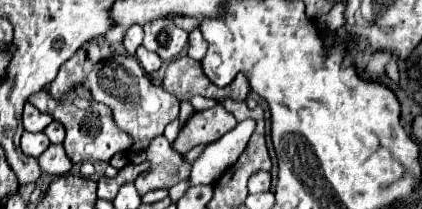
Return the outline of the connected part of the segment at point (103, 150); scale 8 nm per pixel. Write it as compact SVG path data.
M46 89L38 91L34 97L30 97L30 103L64 125L64 129L66 129L64 149L66 149L66 155L70 157L72 163L80 163L80 161L86 161L86 159L88 161L110 161L112 155L126 153L130 149L130 145L132 145L132 139L114 125L110 107L106 107L102 103L96 103L96 101L88 99L88 105L84 107L82 103L78 103L78 101L74 101L70 97L56 103L48 95Z

